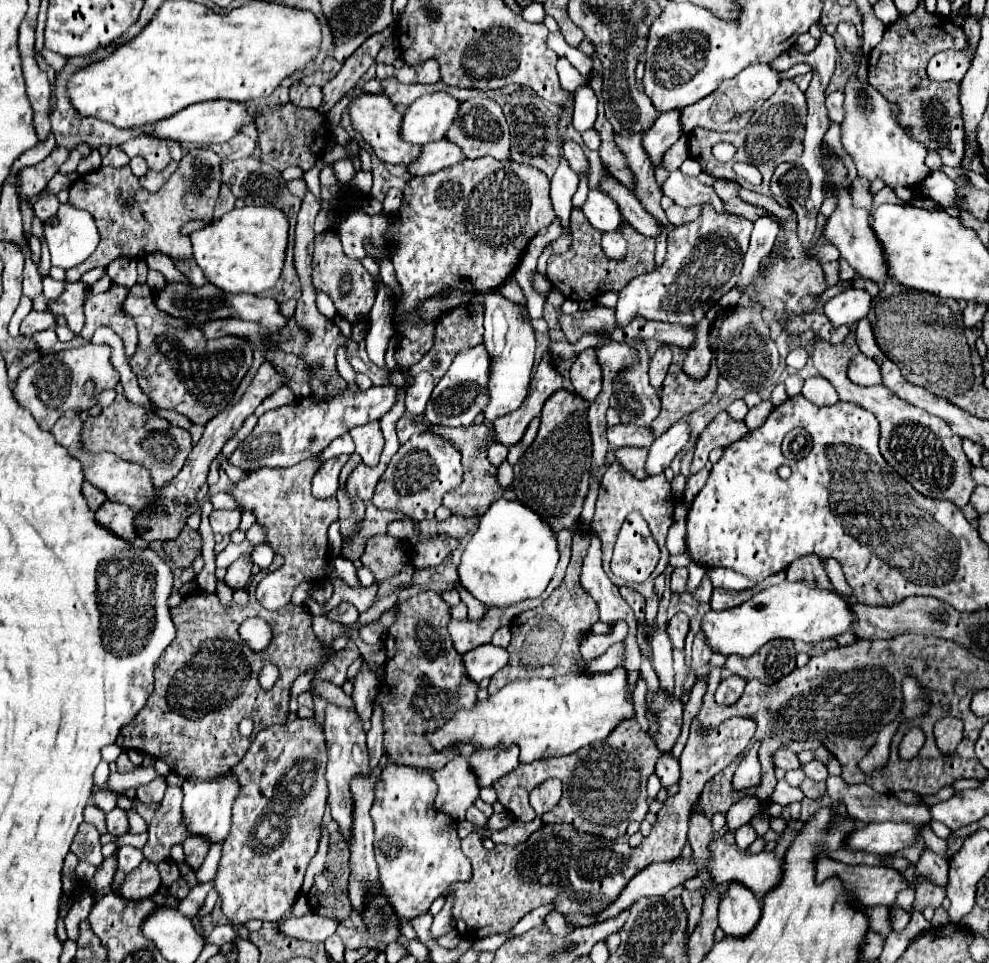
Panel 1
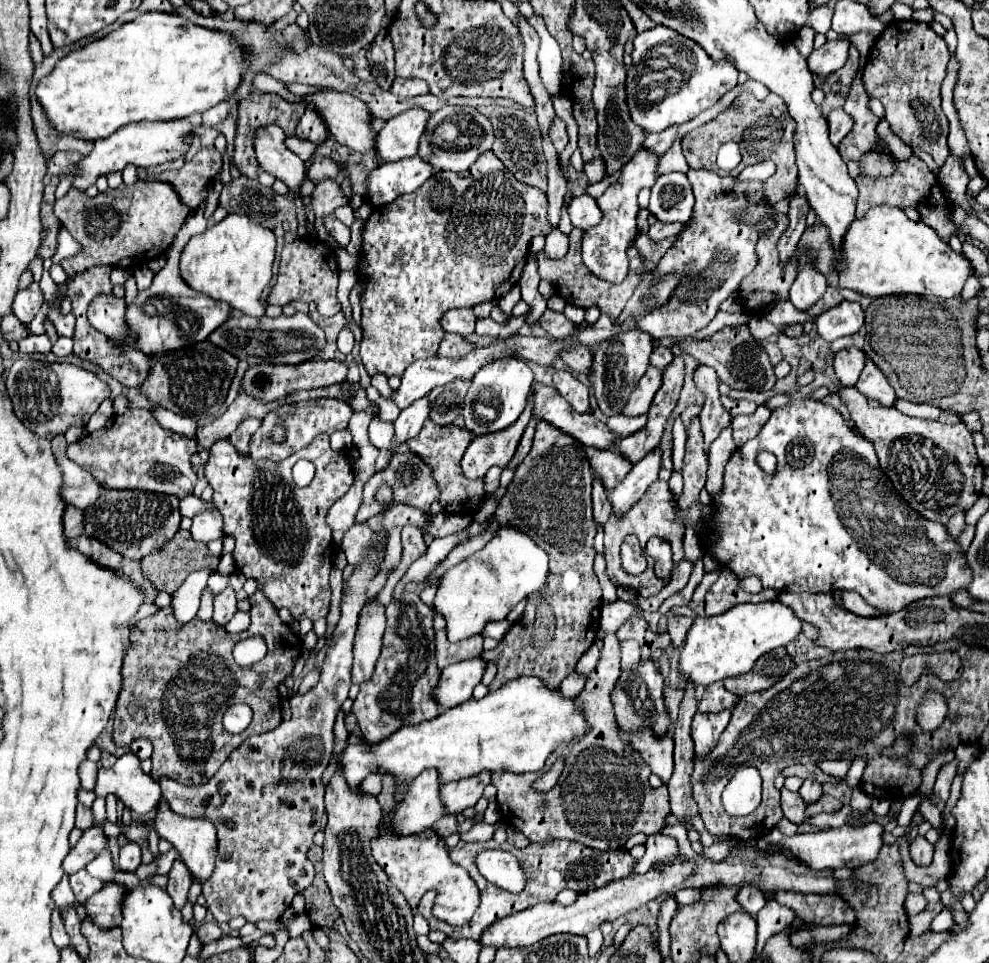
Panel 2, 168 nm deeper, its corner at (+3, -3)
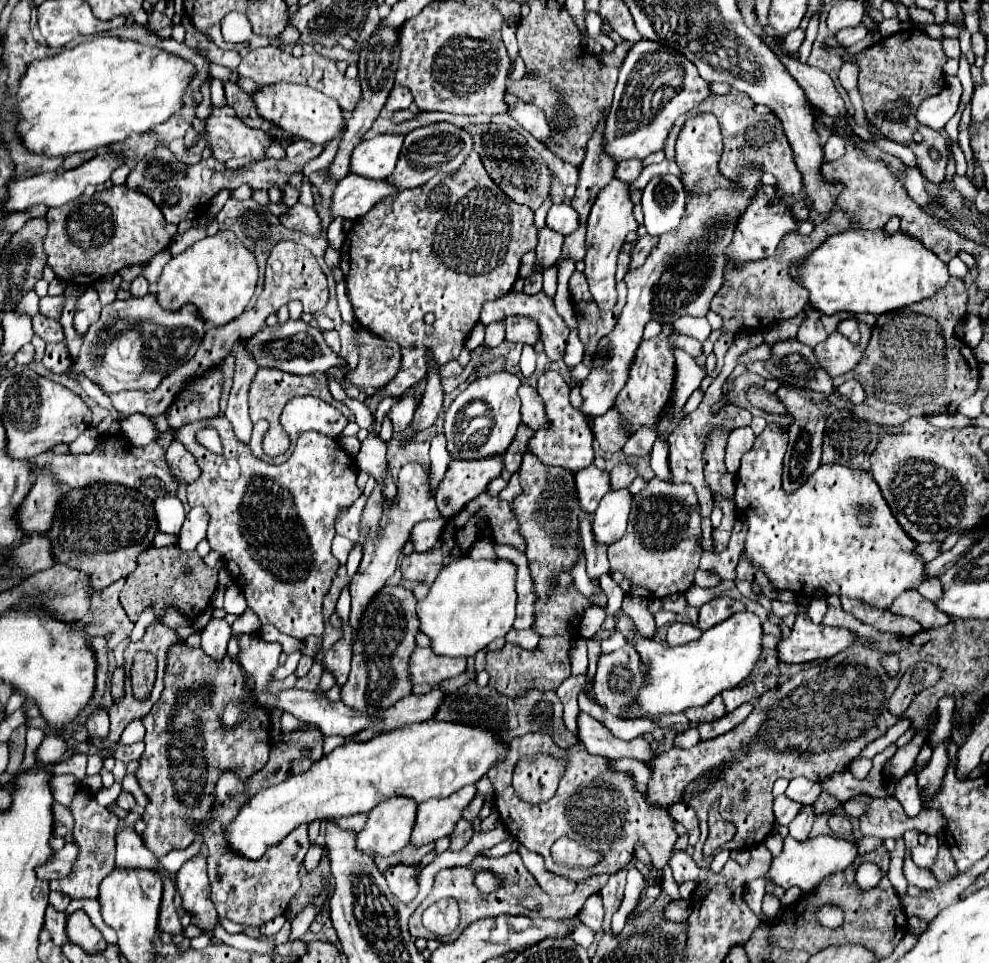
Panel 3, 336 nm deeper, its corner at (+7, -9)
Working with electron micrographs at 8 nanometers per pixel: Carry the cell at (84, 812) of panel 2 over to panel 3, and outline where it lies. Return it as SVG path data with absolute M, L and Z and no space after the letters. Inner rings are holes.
M59 802L53 804L53 816L55 816L55 828L53 834L55 836L71 836L73 834L73 816L67 810L67 806L61 806Z

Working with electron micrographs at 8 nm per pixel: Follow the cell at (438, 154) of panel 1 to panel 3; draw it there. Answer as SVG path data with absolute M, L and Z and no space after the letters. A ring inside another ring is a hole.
M347 174L333 192L333 216L357 220L375 204L395 194L399 194L399 188L387 180Z

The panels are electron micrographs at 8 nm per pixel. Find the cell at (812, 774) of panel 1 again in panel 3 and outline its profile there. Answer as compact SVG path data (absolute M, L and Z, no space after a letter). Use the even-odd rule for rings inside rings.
M803 804L801 812L795 816L795 820L789 824L789 836L793 836L795 840L807 840L809 832L811 832L811 824L813 824L813 806L811 804Z

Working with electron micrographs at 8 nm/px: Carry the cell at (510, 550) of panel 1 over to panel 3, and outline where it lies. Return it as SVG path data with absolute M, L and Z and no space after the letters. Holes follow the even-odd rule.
M455 558L435 578L427 598L417 604L421 632L431 638L431 648L441 656L473 656L495 638L505 636L515 620L517 566L511 560Z

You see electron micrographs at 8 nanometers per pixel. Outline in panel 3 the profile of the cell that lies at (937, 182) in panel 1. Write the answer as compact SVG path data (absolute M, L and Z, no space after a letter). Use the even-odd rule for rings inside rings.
M955 256L955 258L949 262L949 274L951 274L951 276L963 278L967 272L969 272L969 268L967 268L967 264L965 264L961 258Z

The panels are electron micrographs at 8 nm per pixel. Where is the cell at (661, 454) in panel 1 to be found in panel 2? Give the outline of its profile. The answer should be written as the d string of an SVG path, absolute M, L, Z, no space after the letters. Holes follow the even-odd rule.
M649 452L639 464L635 464L623 482L619 482L613 490L609 490L609 504L615 516L627 514L627 510L637 504L637 500L645 494L645 490L657 480L657 472L661 468L661 452Z

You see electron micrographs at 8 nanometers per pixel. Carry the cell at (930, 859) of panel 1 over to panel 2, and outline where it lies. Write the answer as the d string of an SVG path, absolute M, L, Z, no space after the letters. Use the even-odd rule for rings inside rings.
M917 834L911 842L911 860L917 866L929 866L933 860L933 844L929 844L927 838L921 834Z

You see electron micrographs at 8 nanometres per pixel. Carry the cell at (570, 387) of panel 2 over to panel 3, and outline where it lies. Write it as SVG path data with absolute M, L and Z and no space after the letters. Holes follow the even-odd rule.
M549 370L549 372L543 372L539 376L537 392L541 394L541 398L545 402L545 410L547 410L551 428L535 432L527 450L537 454L539 460L545 462L545 464L563 466L563 468L573 470L573 472L581 470L583 466L589 466L593 462L593 432L589 430L587 420L583 418L583 414L579 410L575 410L569 402L571 386L565 382L565 378L559 372Z

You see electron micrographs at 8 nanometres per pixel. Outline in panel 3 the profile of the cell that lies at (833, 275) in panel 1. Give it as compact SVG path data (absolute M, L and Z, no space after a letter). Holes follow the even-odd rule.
M833 210L821 224L815 226L815 230L811 232L811 236L807 236L807 244L803 240L803 236L795 230L783 236L783 242L779 244L779 250L773 258L765 258L759 262L750 262L743 268L735 268L728 266L725 273L725 282L721 286L721 290L715 294L713 302L711 302L711 310L715 310L717 314L723 316L723 326L725 326L725 336L715 344L713 352L717 356L717 368L713 374L709 374L703 382L711 384L713 378L721 372L723 368L723 356L729 348L729 344L723 342L731 342L735 332L741 330L753 330L753 328L765 328L769 326L773 320L785 320L785 318L793 318L797 316L807 304L807 288L803 288L799 282L793 280L793 276L789 274L789 268L807 258L813 250L817 250L829 236L839 234L843 230L851 228L851 220L847 218L847 214L843 210ZM781 300L781 304L786 304L786 310L777 310L777 302Z

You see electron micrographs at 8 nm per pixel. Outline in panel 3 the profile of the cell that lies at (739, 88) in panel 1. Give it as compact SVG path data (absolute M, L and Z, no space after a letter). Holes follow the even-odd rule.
M633 158L633 160L623 160L617 164L615 176L621 178L623 182L635 182L639 178L639 174L643 172L643 162Z

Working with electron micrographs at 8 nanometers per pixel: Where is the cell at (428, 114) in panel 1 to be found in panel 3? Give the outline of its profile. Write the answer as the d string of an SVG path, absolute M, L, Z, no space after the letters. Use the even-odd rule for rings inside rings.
M379 134L363 140L351 154L351 172L367 178L387 178L395 170L405 134Z

